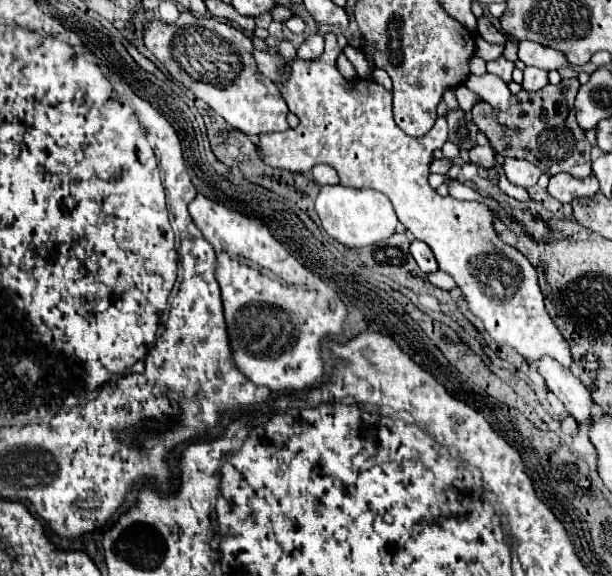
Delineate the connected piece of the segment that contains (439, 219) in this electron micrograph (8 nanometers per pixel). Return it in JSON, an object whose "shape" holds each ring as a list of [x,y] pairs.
{"shape":[[[333,33],[325,35],[325,51],[319,59],[313,61],[301,61],[295,59],[291,63],[291,77],[283,83],[279,69],[281,69],[281,59],[277,57],[277,47],[271,47],[269,51],[257,51],[255,49],[255,61],[257,67],[263,75],[273,79],[287,105],[289,111],[299,117],[299,127],[289,129],[285,133],[275,133],[275,135],[263,135],[261,145],[257,147],[259,155],[267,165],[287,169],[291,173],[307,173],[319,163],[327,163],[337,169],[341,185],[343,187],[359,187],[359,189],[373,189],[389,197],[393,203],[393,209],[399,217],[399,221],[405,225],[407,231],[413,233],[415,239],[427,243],[439,263],[439,269],[449,273],[457,287],[461,289],[469,311],[479,317],[485,325],[485,331],[491,335],[491,339],[503,347],[511,347],[517,351],[525,361],[531,365],[539,365],[543,357],[553,357],[557,363],[561,363],[565,369],[573,367],[573,357],[569,353],[569,343],[555,331],[555,325],[551,323],[551,317],[545,311],[543,305],[543,295],[537,285],[537,273],[533,265],[511,245],[503,243],[491,225],[493,221],[493,211],[487,209],[483,203],[477,201],[457,201],[453,197],[441,197],[435,193],[435,189],[429,187],[427,177],[429,177],[429,163],[433,159],[433,151],[443,147],[443,143],[448,139],[448,125],[446,117],[438,117],[433,125],[433,129],[423,135],[423,137],[409,137],[405,135],[393,121],[393,111],[391,111],[391,91],[387,91],[383,85],[373,83],[373,81],[363,81],[363,79],[353,79],[347,81],[339,73],[335,61],[339,55],[337,39]]]}

